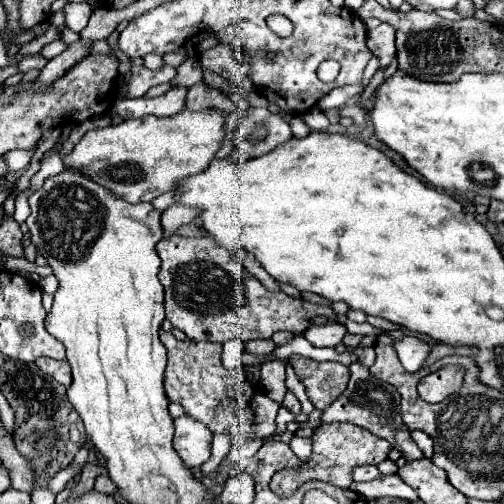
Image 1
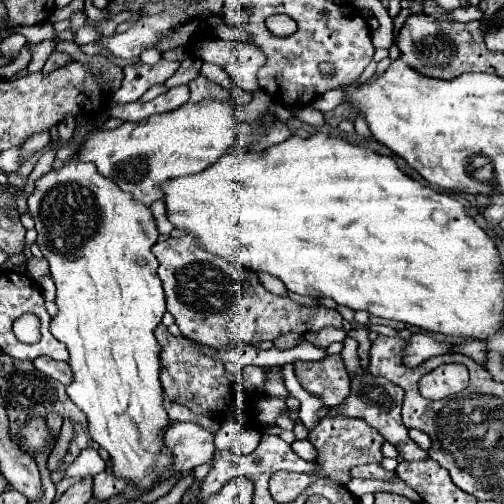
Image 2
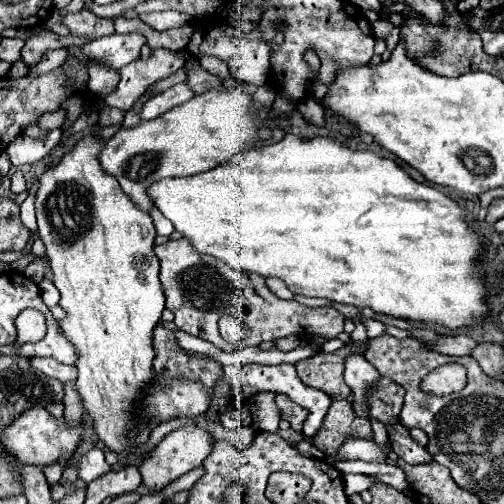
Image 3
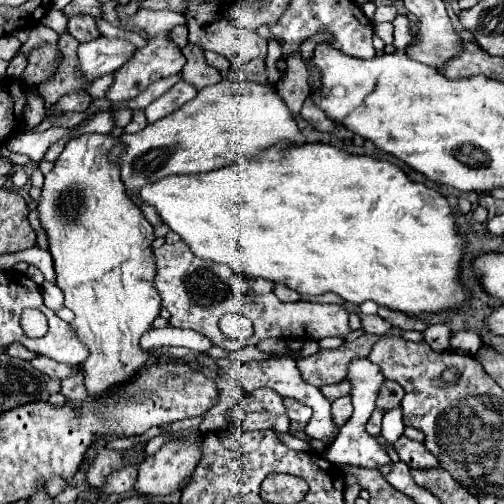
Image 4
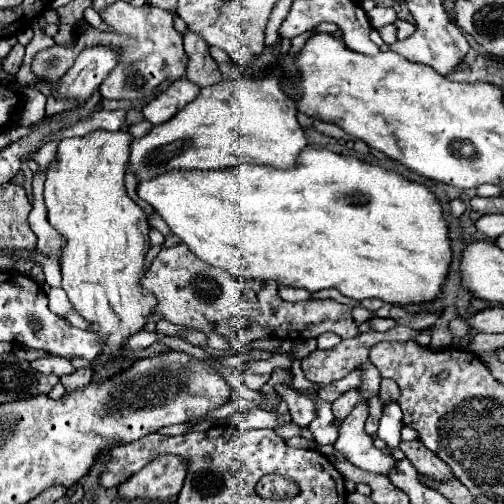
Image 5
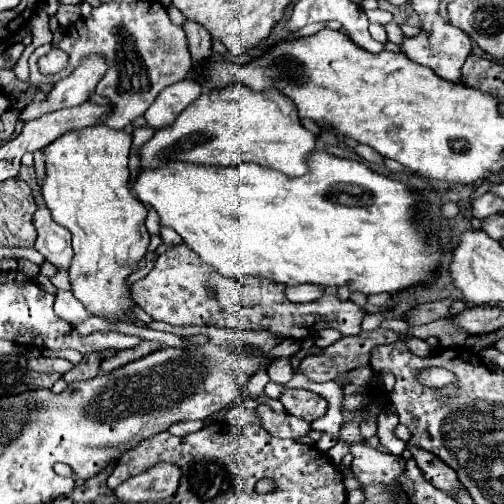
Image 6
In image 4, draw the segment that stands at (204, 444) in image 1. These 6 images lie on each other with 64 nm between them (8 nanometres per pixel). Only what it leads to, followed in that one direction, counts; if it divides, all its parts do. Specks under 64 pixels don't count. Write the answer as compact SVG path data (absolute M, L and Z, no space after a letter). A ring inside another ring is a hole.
M200 434L172 436L156 454L148 456L144 464L140 464L134 490L142 496L166 496L166 494L178 492L182 482L192 474L192 468L196 468L196 460L200 458L200 448L196 448L198 438Z

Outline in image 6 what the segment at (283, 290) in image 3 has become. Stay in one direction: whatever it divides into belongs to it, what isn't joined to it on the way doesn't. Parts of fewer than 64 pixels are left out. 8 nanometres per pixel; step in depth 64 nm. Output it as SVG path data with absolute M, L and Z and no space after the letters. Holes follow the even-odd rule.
M304 284L304 286L296 286L296 288L288 288L288 298L292 302L314 302L320 296L324 296L324 288L322 286L314 286L314 284Z

